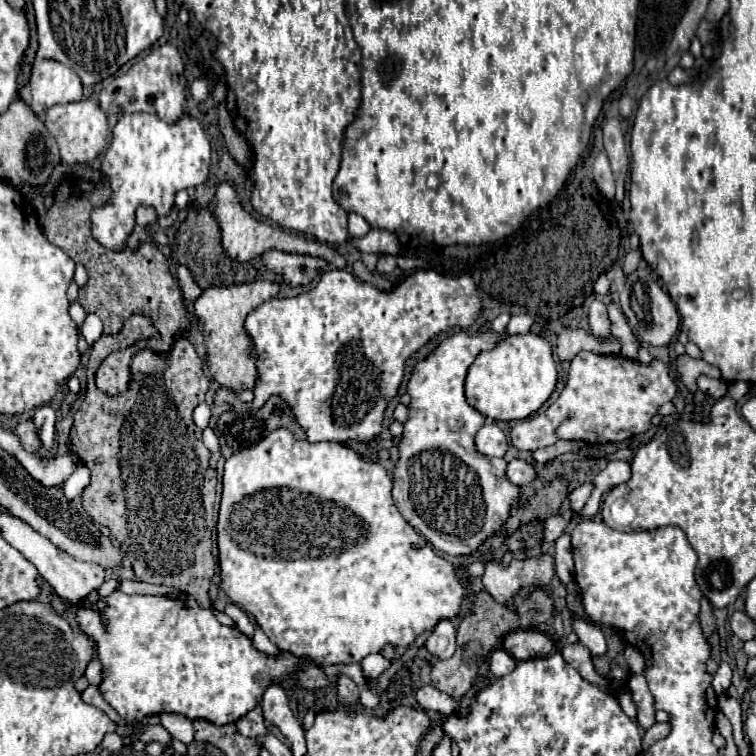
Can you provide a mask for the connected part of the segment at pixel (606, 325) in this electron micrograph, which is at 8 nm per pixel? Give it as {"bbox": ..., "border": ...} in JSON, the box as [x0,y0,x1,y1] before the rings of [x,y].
{"bbox":[588,301,612,339],"border":[[[594,301],[590,305],[588,311],[588,325],[590,325],[590,333],[598,339],[608,339],[612,337],[610,333],[610,319],[608,319],[608,307],[604,301]]]}

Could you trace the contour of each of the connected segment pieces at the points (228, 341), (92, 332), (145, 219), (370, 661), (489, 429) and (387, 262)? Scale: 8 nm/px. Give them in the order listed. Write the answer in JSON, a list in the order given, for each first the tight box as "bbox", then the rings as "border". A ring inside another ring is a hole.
[{"bbox":[194,281,278,391],"border":[[[252,281],[236,287],[208,287],[194,303],[194,315],[198,319],[198,327],[206,341],[206,363],[216,383],[226,389],[242,391],[254,389],[256,385],[256,361],[250,337],[244,333],[244,317],[262,305],[264,301],[276,297],[278,285],[270,281]]]},{"bbox":[82,313,102,345],"border":[[[90,313],[86,317],[84,325],[82,325],[82,335],[88,341],[88,345],[92,345],[94,341],[98,341],[100,335],[102,335],[102,321],[100,321],[100,317],[96,317],[94,313]]]},{"bbox":[136,205,156,227],"border":[[[140,205],[136,209],[136,221],[138,221],[138,225],[148,227],[148,225],[152,225],[156,221],[156,211],[152,207],[148,207],[148,205]]]},{"bbox":[362,653,390,679],"border":[[[372,653],[368,657],[362,659],[362,669],[364,669],[364,677],[366,679],[374,679],[378,677],[382,671],[386,671],[390,667],[390,659],[386,659],[382,653]]]},{"bbox":[476,423,508,457],"border":[[[486,423],[476,435],[476,447],[488,457],[504,457],[508,451],[508,437],[496,423]]]},{"bbox":[376,255,396,273],"border":[[[380,255],[378,263],[376,263],[376,271],[378,273],[392,273],[396,269],[396,257],[392,255]]]}]

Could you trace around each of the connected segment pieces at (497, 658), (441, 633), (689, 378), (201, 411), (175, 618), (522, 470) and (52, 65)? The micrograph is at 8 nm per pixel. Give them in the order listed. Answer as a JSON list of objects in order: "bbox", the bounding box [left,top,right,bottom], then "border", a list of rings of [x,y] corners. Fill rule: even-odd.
[{"bbox":[490,649,516,677],"border":[[[496,649],[496,651],[494,651],[494,661],[490,663],[490,671],[492,671],[494,675],[502,677],[502,675],[510,673],[512,669],[516,669],[516,659],[514,659],[508,651]]]},{"bbox":[424,621,456,661],"border":[[[440,621],[436,625],[436,629],[430,633],[430,637],[426,639],[424,647],[438,661],[452,657],[452,653],[456,649],[456,629],[454,629],[454,625],[450,621]]]},{"bbox":[676,355,720,393],"border":[[[678,355],[676,359],[676,365],[678,365],[678,375],[680,375],[680,381],[684,383],[684,387],[690,391],[690,393],[696,393],[698,391],[698,377],[700,375],[708,375],[708,377],[720,377],[720,369],[706,363],[704,359],[694,359],[690,355]]]},{"bbox":[194,403,210,429],"border":[[[200,403],[196,409],[194,409],[194,423],[200,427],[200,429],[206,429],[208,427],[208,421],[210,421],[210,407],[206,403]]]},{"bbox":[66,589,330,725],"border":[[[98,589],[90,591],[84,599],[92,607],[68,603],[66,607],[76,613],[80,629],[96,643],[96,653],[102,663],[102,697],[126,721],[146,715],[178,713],[192,721],[206,719],[214,725],[228,725],[258,707],[264,691],[280,681],[306,691],[330,685],[320,665],[300,661],[286,651],[280,651],[278,657],[258,651],[236,623],[222,625],[192,595],[184,595],[182,599],[112,591],[104,599],[106,623],[102,623],[100,609],[94,607],[96,601]]]},{"bbox":[508,459,536,485],"border":[[[514,459],[508,463],[508,479],[516,485],[528,485],[536,479],[536,469],[530,461]]]},{"bbox":[30,59,82,115],"border":[[[36,59],[30,75],[32,111],[42,115],[58,103],[72,103],[82,99],[82,83],[72,69],[52,59]]]}]

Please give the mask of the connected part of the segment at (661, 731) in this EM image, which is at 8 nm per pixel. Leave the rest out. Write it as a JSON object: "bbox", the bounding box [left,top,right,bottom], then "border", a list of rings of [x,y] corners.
{"bbox":[642,723,670,751],"border":[[[654,723],[654,725],[646,731],[646,735],[642,737],[642,749],[646,751],[646,749],[648,749],[650,745],[654,745],[656,741],[664,739],[664,737],[668,735],[668,729],[670,729],[668,723]]]}

